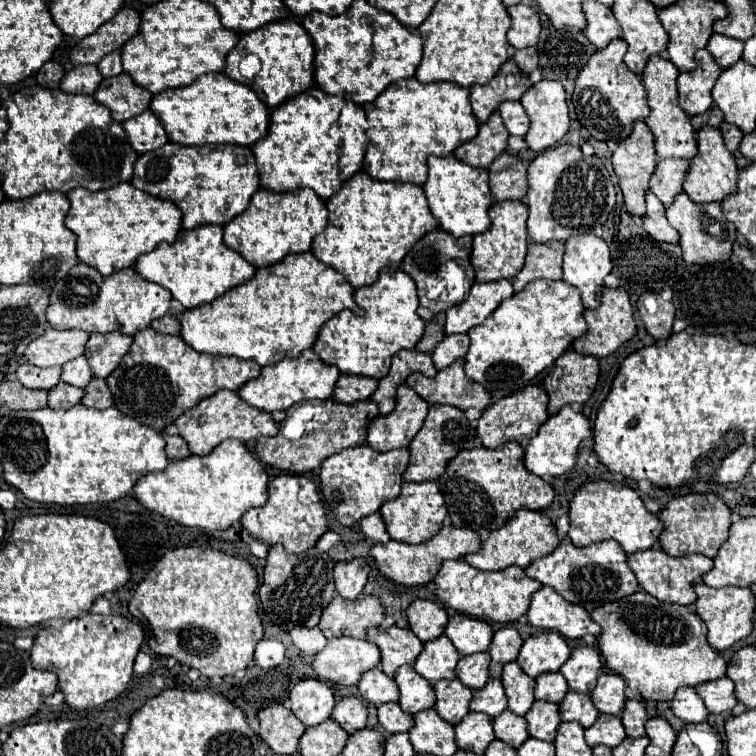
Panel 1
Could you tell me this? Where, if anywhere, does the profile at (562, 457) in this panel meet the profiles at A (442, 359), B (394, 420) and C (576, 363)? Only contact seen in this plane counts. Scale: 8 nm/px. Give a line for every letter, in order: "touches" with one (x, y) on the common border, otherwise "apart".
A: apart
B: apart
C: touches (561, 407)

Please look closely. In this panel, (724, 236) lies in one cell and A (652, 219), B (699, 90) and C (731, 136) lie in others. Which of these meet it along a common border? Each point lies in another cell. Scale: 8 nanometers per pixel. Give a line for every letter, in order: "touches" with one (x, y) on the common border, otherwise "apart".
A: touches (672, 225)
B: apart
C: apart

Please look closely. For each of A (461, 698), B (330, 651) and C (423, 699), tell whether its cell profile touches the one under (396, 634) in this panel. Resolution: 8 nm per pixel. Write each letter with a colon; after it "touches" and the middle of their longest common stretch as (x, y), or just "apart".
A: apart
B: touches (378, 649)
C: touches (400, 666)

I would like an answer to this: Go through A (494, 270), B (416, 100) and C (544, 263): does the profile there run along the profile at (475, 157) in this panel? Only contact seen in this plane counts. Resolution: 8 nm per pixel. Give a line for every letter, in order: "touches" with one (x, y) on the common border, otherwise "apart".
A: apart
B: touches (468, 141)
C: apart

